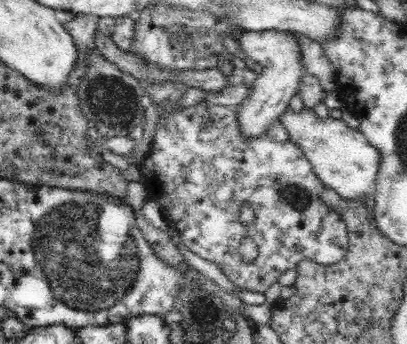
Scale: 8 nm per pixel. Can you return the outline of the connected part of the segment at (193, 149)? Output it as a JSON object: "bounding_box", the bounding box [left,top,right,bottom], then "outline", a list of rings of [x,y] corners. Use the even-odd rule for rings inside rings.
{"bounding_box":[138,105,349,294],"outline":[[[201,105],[201,107],[188,106],[179,109],[179,111],[173,113],[171,116],[167,116],[167,112],[164,112],[156,127],[153,145],[147,155],[147,159],[138,164],[138,166],[140,169],[145,169],[145,171],[142,170],[140,173],[142,179],[147,179],[145,186],[147,186],[147,191],[149,191],[149,197],[153,197],[153,200],[159,204],[161,211],[167,216],[174,231],[177,232],[183,242],[201,257],[209,259],[219,265],[223,272],[237,284],[241,291],[245,290],[265,294],[270,285],[277,281],[287,269],[296,267],[301,258],[308,258],[319,264],[332,264],[343,259],[348,248],[349,234],[346,221],[335,209],[322,202],[321,192],[326,185],[317,177],[311,162],[305,158],[301,150],[289,141],[289,136],[287,135],[286,129],[282,126],[282,123],[280,121],[275,123],[269,133],[265,135],[266,137],[264,139],[243,144],[239,142],[236,126],[234,125],[234,111],[234,106],[213,105],[213,107],[209,108]],[[241,203],[249,203],[255,211],[255,221],[249,226],[245,226],[239,221],[239,207]],[[245,235],[249,235],[258,246],[258,256],[254,262],[243,262],[238,253],[240,241]]]}

